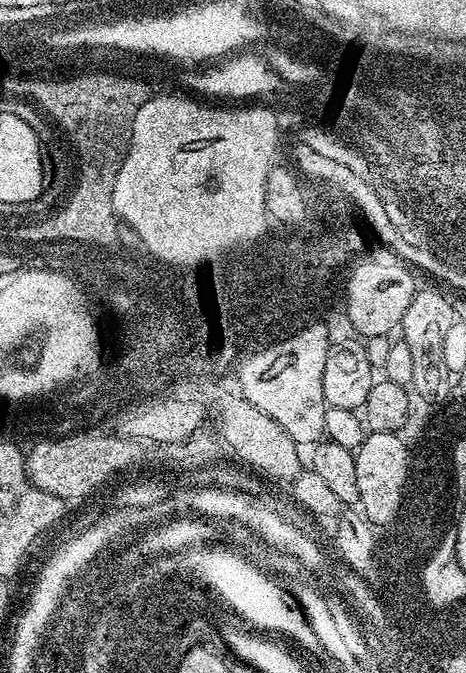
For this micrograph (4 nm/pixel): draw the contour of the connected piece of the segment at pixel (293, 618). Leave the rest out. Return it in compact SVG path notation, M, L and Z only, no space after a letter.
M209 546L201 556L196 556L199 577L206 578L207 581L212 580L216 587L220 588L220 591L224 592L237 608L240 608L241 612L251 616L252 620L256 620L256 624L268 624L268 628L284 628L284 635L292 632L292 642L301 644L306 651L310 652L308 654L324 652L322 642L318 640L318 635L314 634L310 622L293 593L288 588L284 589L279 579L269 576L259 566L231 547L216 547Z

